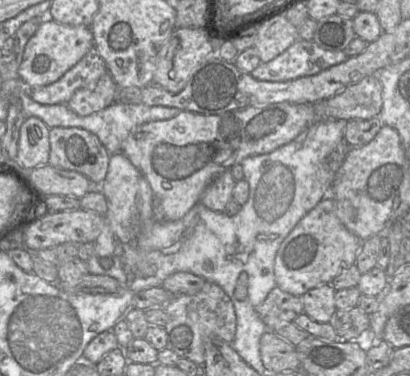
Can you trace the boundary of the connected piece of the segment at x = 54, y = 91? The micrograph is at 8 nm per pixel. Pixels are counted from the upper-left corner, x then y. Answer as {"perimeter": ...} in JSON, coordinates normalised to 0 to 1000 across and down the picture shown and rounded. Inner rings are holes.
{"perimeter":[[[227,125],[146,210],[71,239],[71,253],[85,271],[107,279],[161,277],[190,237],[227,237],[244,205],[261,191],[254,160]]]}

